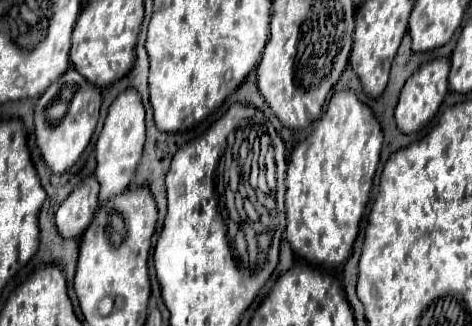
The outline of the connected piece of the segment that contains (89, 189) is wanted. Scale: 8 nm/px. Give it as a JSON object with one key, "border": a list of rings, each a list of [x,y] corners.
{"border":[[[94,176],[84,178],[56,210],[56,226],[64,238],[78,238],[98,210],[98,182]]]}

